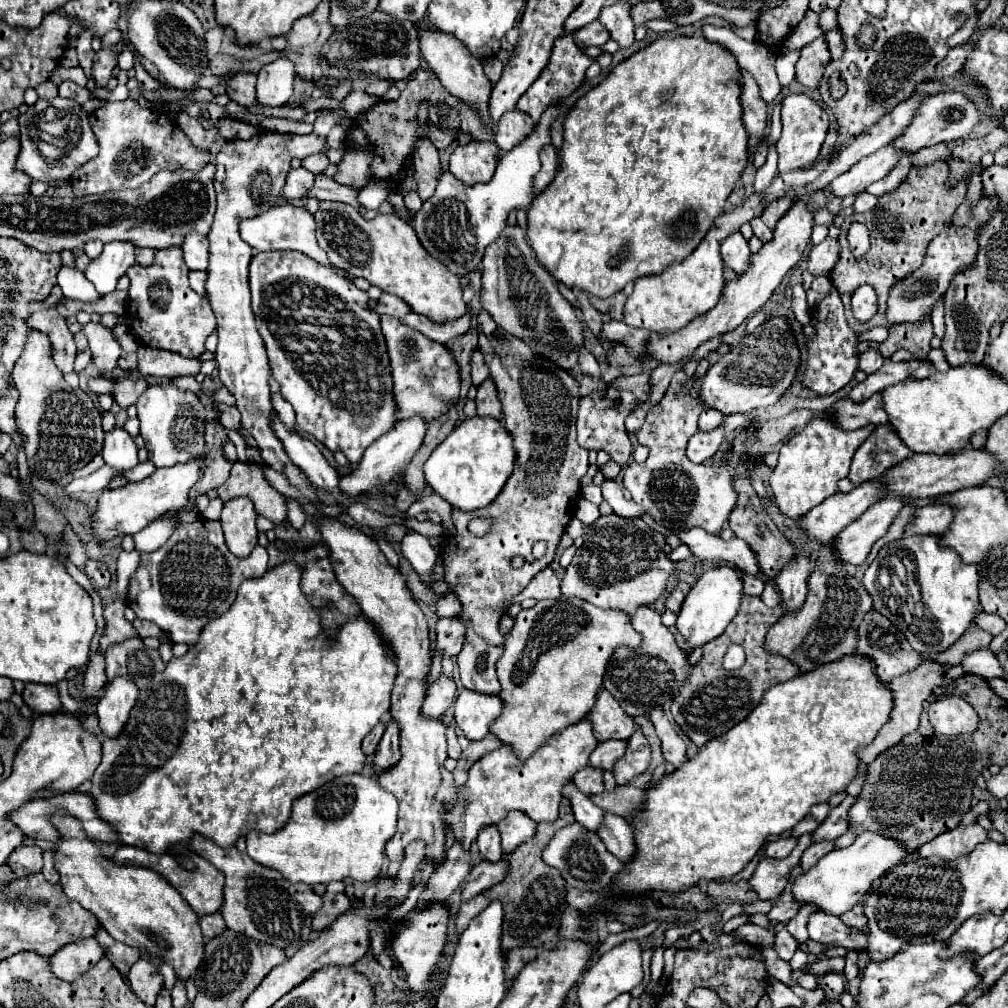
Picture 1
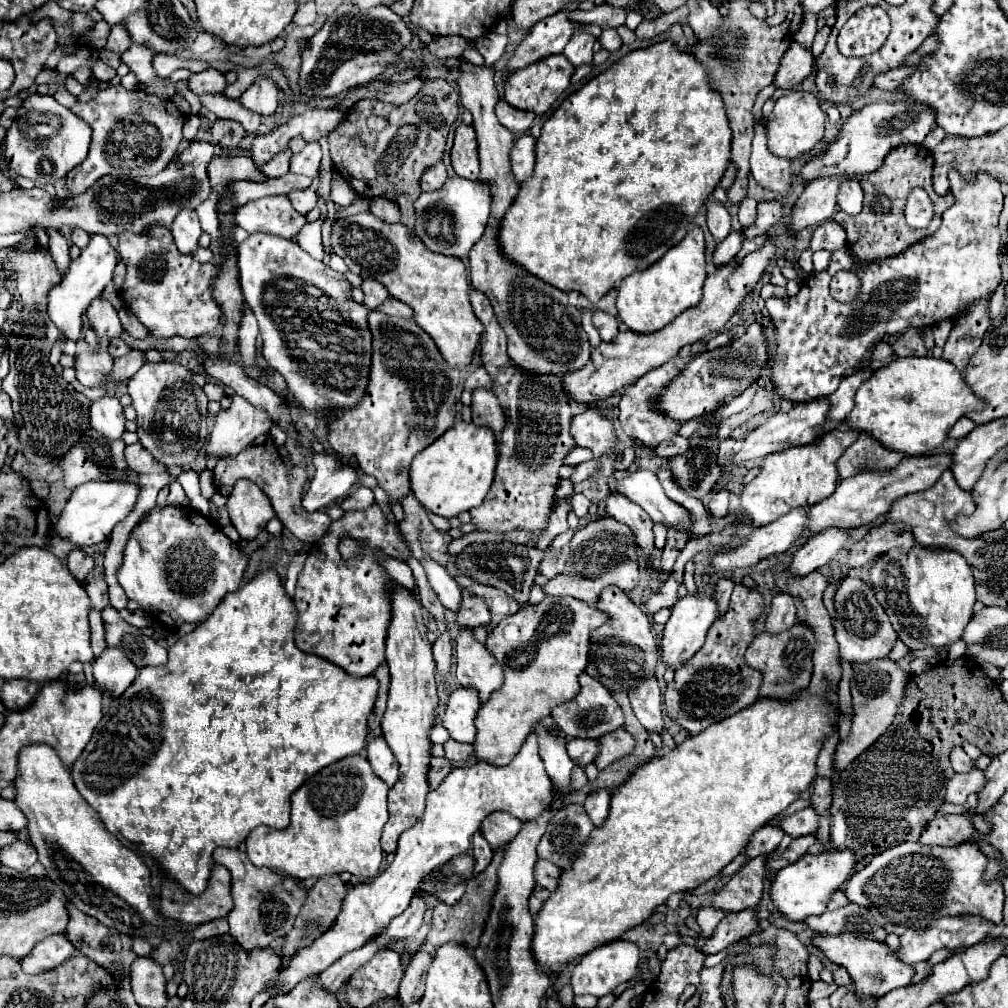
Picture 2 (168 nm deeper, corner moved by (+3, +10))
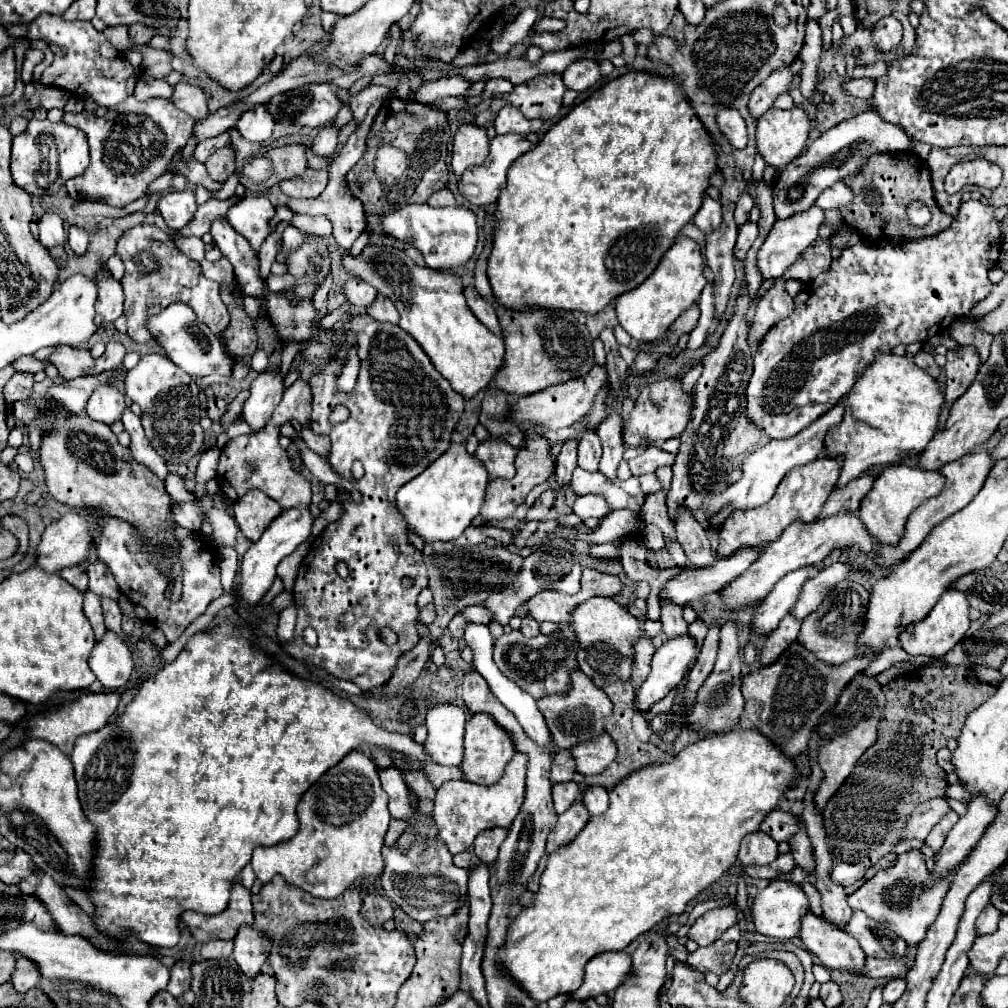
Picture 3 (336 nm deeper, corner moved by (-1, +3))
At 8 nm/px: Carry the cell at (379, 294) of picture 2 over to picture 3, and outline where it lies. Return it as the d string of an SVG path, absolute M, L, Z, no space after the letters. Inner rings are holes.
M352 279L346 283L346 295L348 301L352 301L356 307L368 307L376 299L378 291L372 285L364 283L362 279Z

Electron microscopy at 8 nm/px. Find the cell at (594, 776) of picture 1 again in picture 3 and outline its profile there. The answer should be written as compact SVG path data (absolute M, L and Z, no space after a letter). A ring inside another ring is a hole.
M566 781L566 783L554 783L552 785L552 799L554 799L554 809L556 813L564 813L578 797L580 787L574 781Z

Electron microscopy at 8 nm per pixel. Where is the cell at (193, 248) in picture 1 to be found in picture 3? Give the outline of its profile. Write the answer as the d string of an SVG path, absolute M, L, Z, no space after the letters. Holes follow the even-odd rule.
M180 191L180 193L168 193L168 195L160 197L156 207L160 209L168 227L180 231L180 229L188 227L190 221L194 219L198 203L196 203L196 197L192 191Z

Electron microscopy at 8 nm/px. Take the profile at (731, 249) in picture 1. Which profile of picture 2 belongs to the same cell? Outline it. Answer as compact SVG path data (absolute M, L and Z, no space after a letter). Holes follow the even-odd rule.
M712 196L708 200L710 200L710 204L706 208L706 224L708 224L708 230L710 230L710 234L716 240L724 240L730 234L730 214L724 208L722 202L714 200Z

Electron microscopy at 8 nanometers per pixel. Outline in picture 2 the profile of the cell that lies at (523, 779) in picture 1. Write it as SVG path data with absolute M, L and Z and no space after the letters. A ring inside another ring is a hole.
M532 734L526 738L520 752L514 756L514 760L508 766L494 768L484 762L476 762L470 768L452 770L442 780L442 784L428 794L426 812L422 820L400 836L396 858L388 866L388 870L366 884L348 888L348 896L334 926L328 932L324 932L312 946L298 950L298 954L290 960L290 966L282 968L280 972L282 986L268 990L268 994L280 996L288 992L300 980L306 980L308 976L316 976L328 966L332 966L342 954L364 946L364 942L378 928L388 926L392 918L396 918L408 908L412 894L420 884L420 876L448 862L448 858L456 854L464 854L468 850L472 834L480 828L480 822L488 814L496 810L504 810L516 816L518 820L524 820L524 818L532 818L532 814L540 814L540 810L544 810L544 802L552 802L552 800L554 800L552 782L548 774L544 774L544 764L540 762L536 738L532 738Z

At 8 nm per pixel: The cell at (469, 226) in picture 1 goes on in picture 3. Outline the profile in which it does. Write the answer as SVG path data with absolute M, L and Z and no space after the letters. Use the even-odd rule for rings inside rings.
M406 205L400 211L388 213L382 219L382 231L400 241L408 241L424 253L424 261L432 269L454 269L466 263L478 245L478 223L472 209L464 205L454 207L430 207L430 205Z

